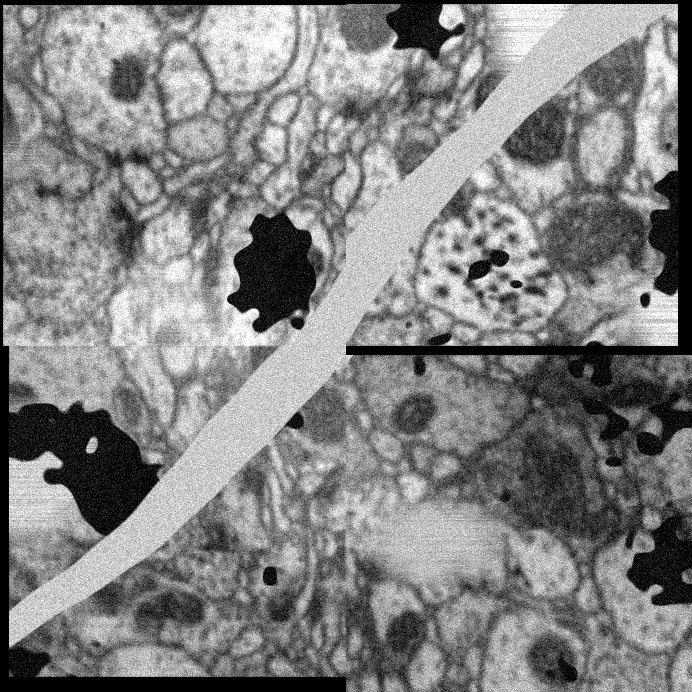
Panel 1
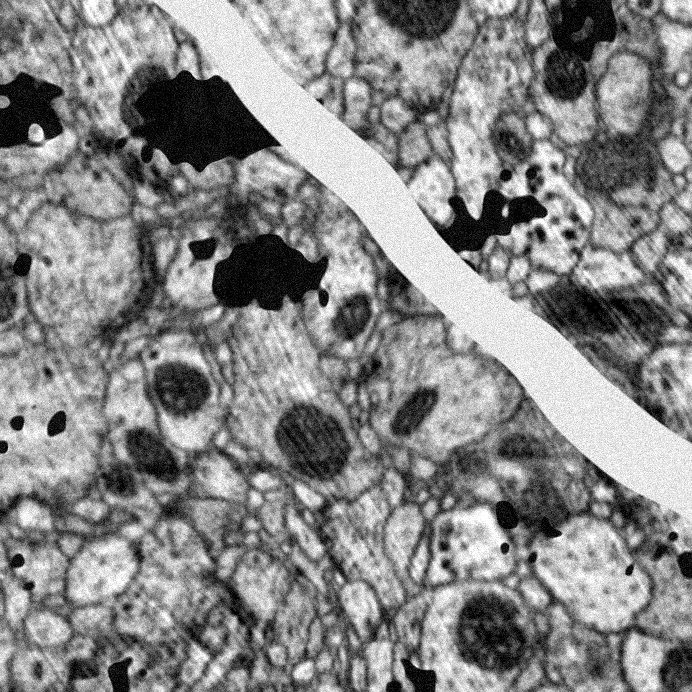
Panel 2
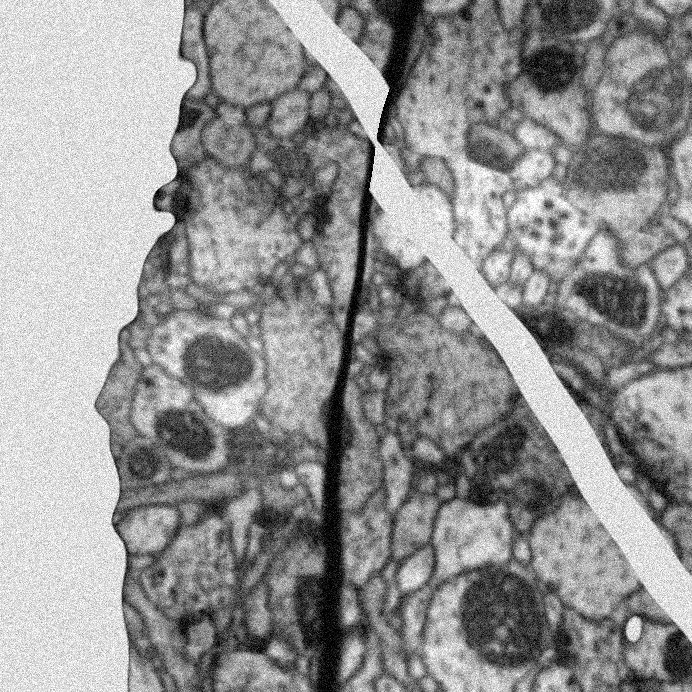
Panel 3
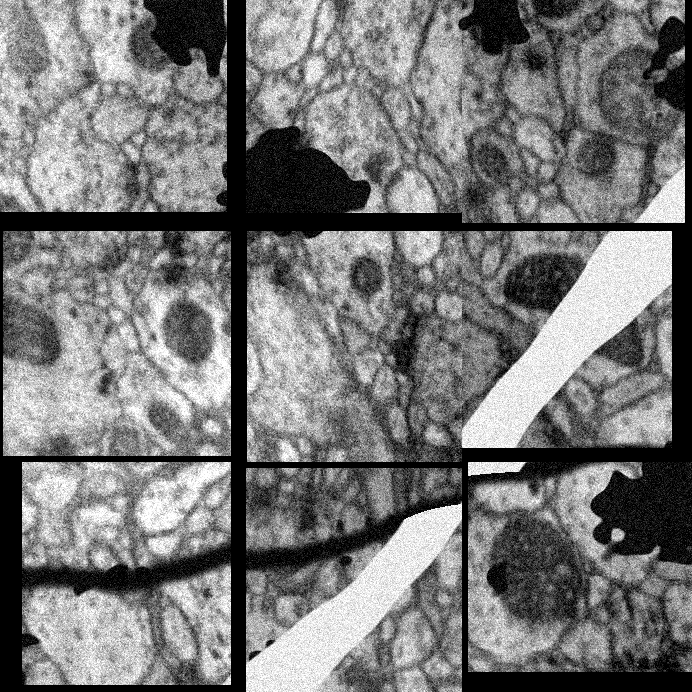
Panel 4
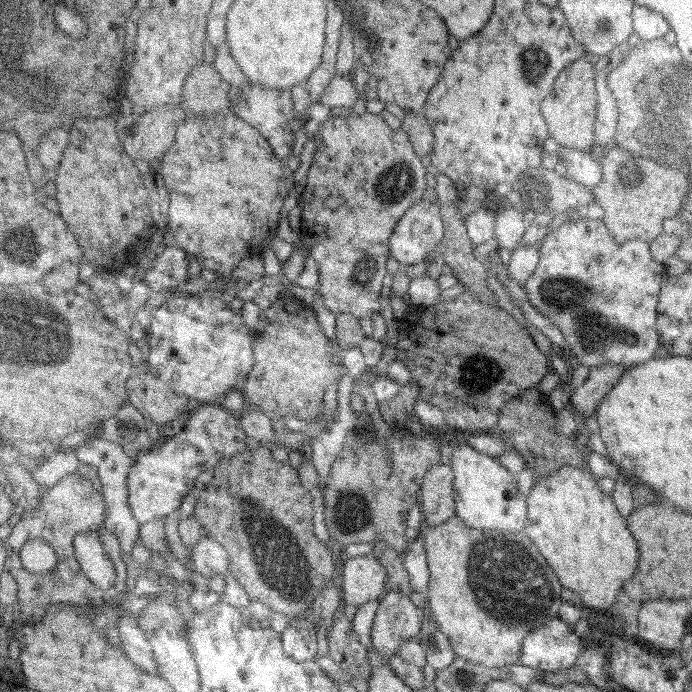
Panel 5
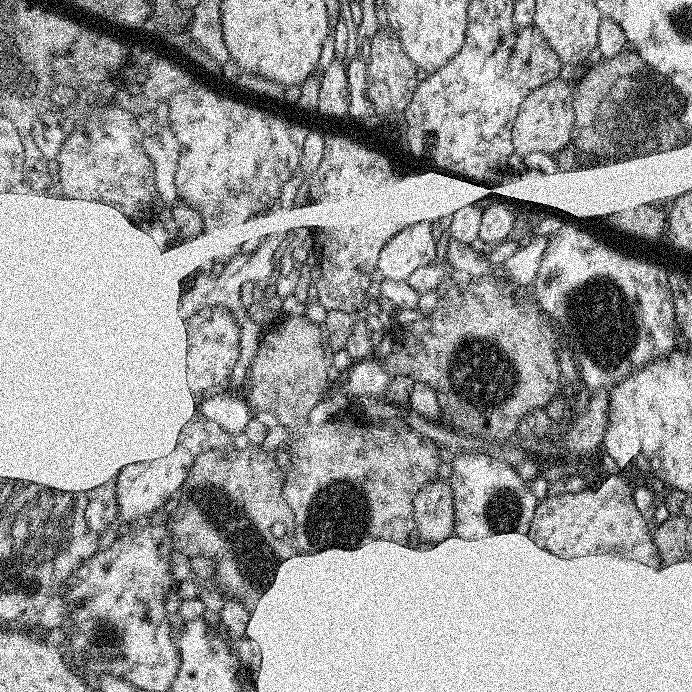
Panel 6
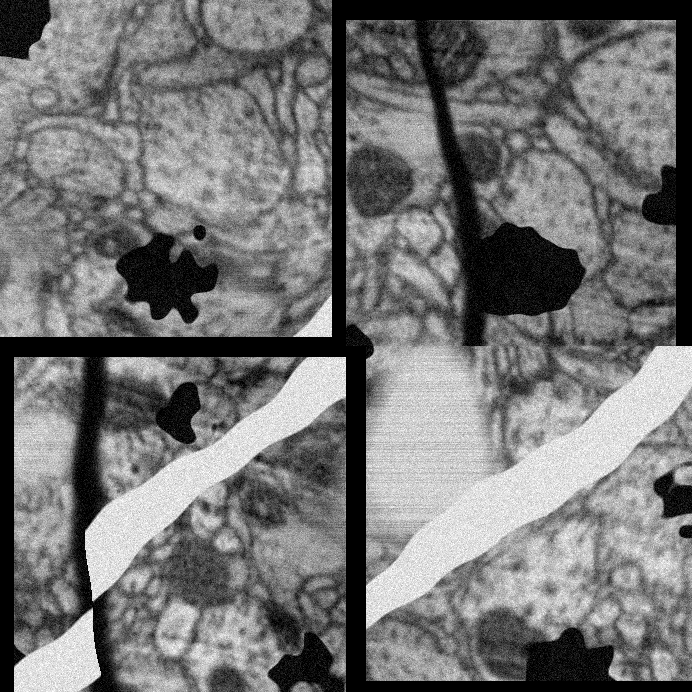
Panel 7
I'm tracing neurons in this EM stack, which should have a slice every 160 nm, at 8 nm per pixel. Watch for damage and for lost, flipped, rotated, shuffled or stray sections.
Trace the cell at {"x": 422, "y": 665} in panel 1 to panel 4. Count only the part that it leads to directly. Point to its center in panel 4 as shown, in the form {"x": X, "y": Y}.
{"x": 412, "y": 686}

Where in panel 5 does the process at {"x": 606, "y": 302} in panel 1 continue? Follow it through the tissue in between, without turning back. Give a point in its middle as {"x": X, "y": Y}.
{"x": 638, "y": 200}

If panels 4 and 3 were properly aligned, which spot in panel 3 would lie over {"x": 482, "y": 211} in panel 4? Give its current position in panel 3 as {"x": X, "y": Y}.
{"x": 524, "y": 217}

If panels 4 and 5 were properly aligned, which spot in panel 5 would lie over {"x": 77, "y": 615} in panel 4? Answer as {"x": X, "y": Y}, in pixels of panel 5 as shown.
{"x": 75, "y": 663}

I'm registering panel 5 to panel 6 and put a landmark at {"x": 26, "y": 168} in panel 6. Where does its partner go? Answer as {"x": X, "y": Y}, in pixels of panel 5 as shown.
{"x": 29, "y": 182}

